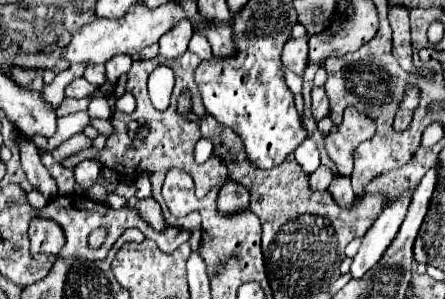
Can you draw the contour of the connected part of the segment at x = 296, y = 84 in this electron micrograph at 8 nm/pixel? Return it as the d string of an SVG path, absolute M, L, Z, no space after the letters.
M282 68L284 74L284 80L288 88L290 88L291 92L294 95L302 93L302 77L296 75L292 71L288 70L287 68Z

